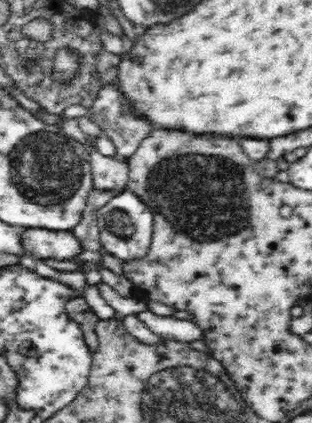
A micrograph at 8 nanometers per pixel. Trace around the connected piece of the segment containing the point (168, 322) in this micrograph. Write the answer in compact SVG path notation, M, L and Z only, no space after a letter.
M149 309L137 311L135 315L153 334L157 334L162 340L168 339L191 343L192 341L200 340L202 335L201 329L191 320L179 320L173 316L161 316Z

